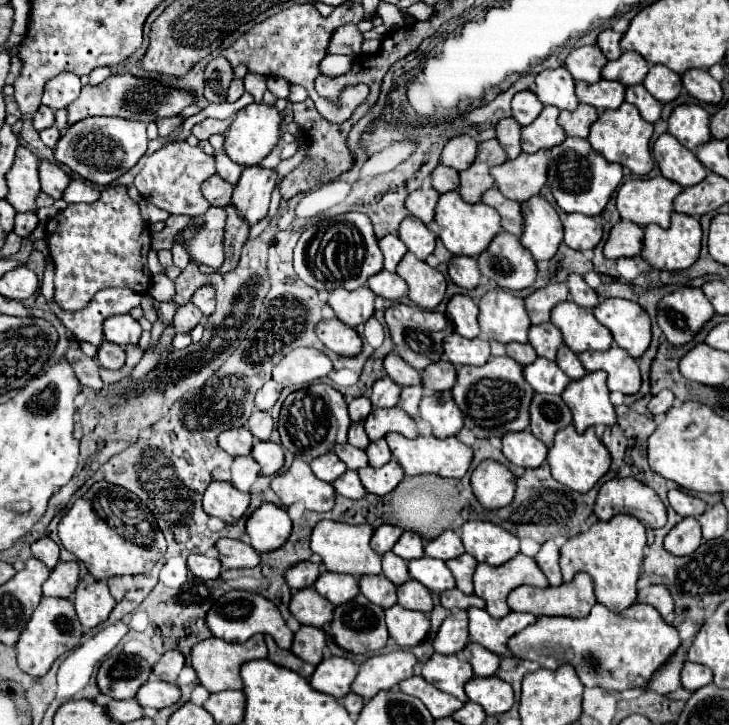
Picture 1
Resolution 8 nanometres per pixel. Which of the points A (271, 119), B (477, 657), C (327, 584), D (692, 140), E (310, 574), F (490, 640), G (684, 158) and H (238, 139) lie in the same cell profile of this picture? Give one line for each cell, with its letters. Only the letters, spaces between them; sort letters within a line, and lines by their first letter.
A H
B
C
D
E
F
G

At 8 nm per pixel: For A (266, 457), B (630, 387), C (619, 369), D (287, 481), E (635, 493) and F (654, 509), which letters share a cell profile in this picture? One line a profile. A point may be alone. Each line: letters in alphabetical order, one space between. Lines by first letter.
A
B C
D
E F

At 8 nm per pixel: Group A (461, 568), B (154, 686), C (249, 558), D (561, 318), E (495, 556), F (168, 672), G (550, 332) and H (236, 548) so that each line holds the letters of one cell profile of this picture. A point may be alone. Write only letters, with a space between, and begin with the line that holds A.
A
B
C H
D
E
F
G

